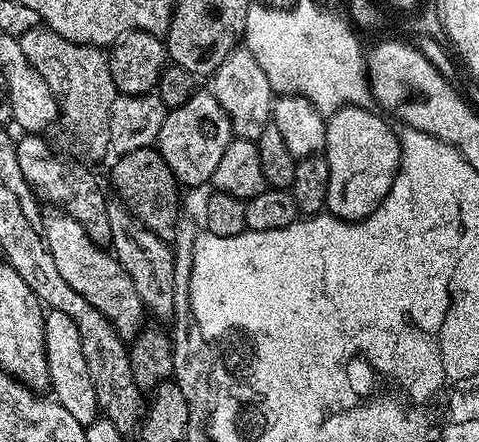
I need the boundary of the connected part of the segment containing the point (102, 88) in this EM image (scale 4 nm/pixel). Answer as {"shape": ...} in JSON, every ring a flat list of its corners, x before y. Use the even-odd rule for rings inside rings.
{"shape":[[45,27,30,29,18,38,24,55,40,71,44,83,53,91,61,116,66,117,70,129,86,141,86,149,98,157,107,152,110,144,110,112,112,103,120,96,113,85,107,54,96,45,77,45,75,41,56,35]]}

